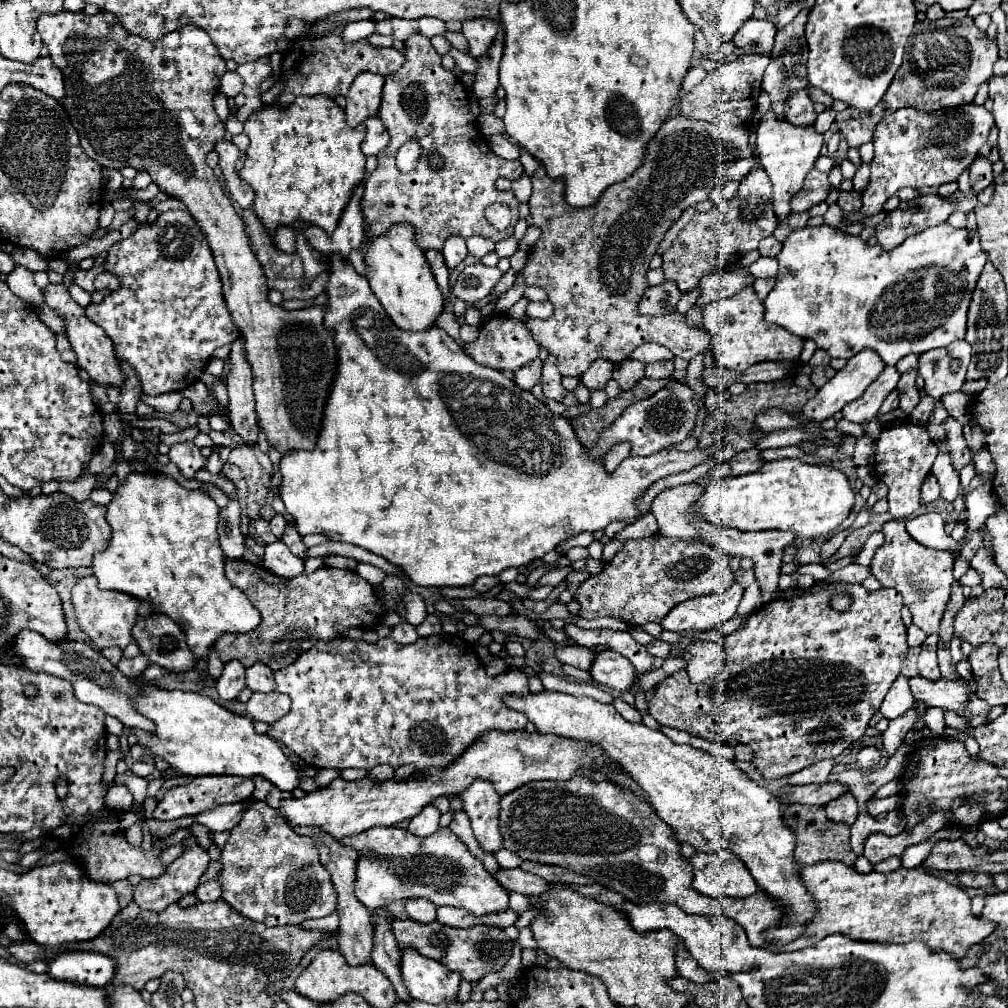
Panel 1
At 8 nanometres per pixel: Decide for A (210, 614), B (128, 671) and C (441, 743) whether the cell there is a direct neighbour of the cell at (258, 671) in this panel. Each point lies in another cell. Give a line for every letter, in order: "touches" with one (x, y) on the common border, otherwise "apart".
A: apart
B: apart
C: touches (274, 680)

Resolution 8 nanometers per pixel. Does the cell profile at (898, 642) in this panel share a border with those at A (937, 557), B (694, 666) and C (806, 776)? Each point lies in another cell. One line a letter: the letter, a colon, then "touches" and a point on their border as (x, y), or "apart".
A: touches (896, 591)
B: touches (708, 678)
C: touches (799, 769)

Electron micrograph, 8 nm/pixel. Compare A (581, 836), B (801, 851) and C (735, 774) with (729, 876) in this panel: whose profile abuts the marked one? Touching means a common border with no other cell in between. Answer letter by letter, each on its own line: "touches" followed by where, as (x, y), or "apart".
A: touches (712, 896)
B: apart
C: touches (736, 857)

